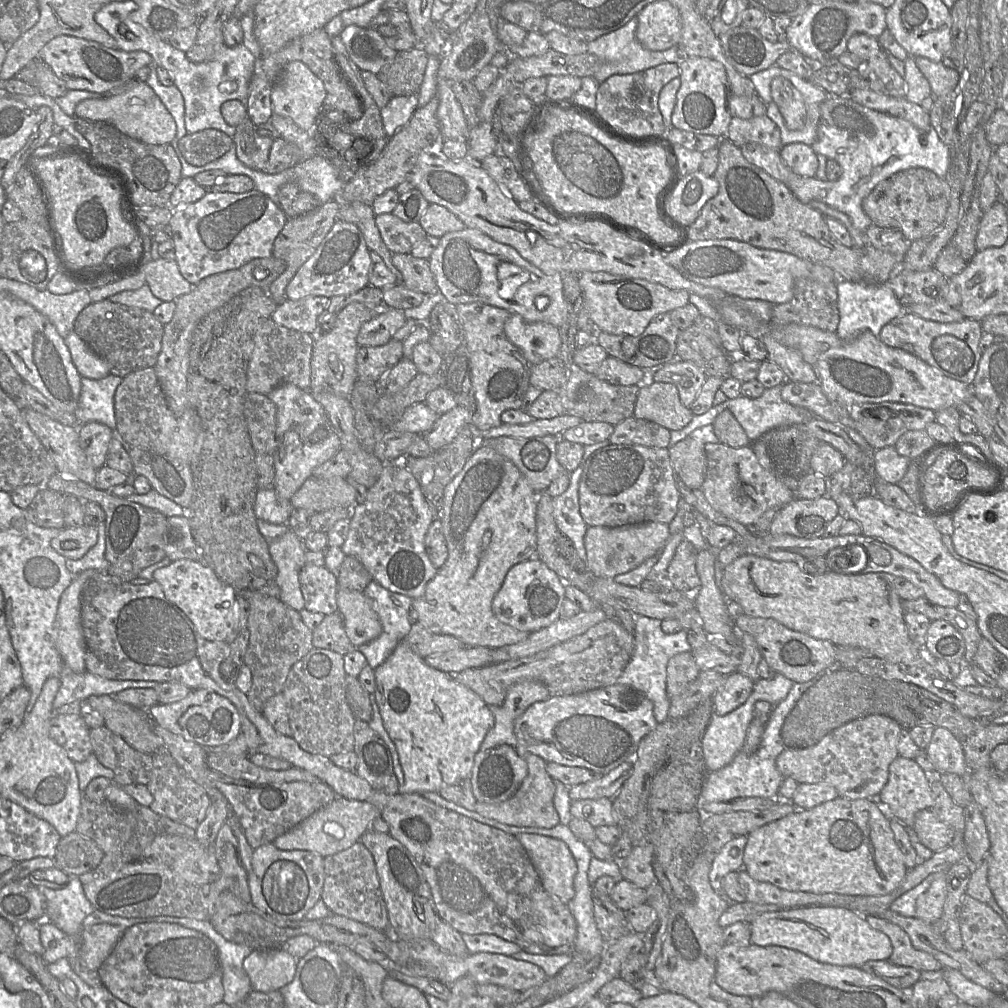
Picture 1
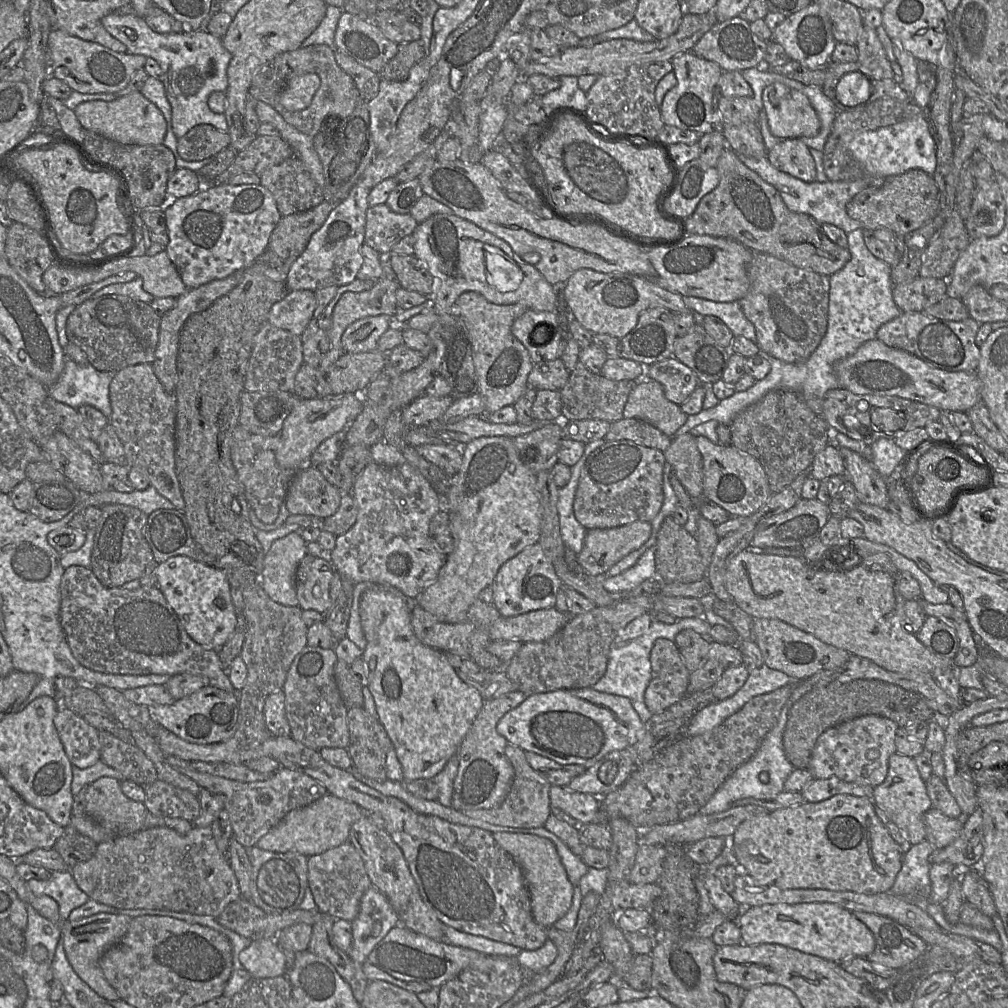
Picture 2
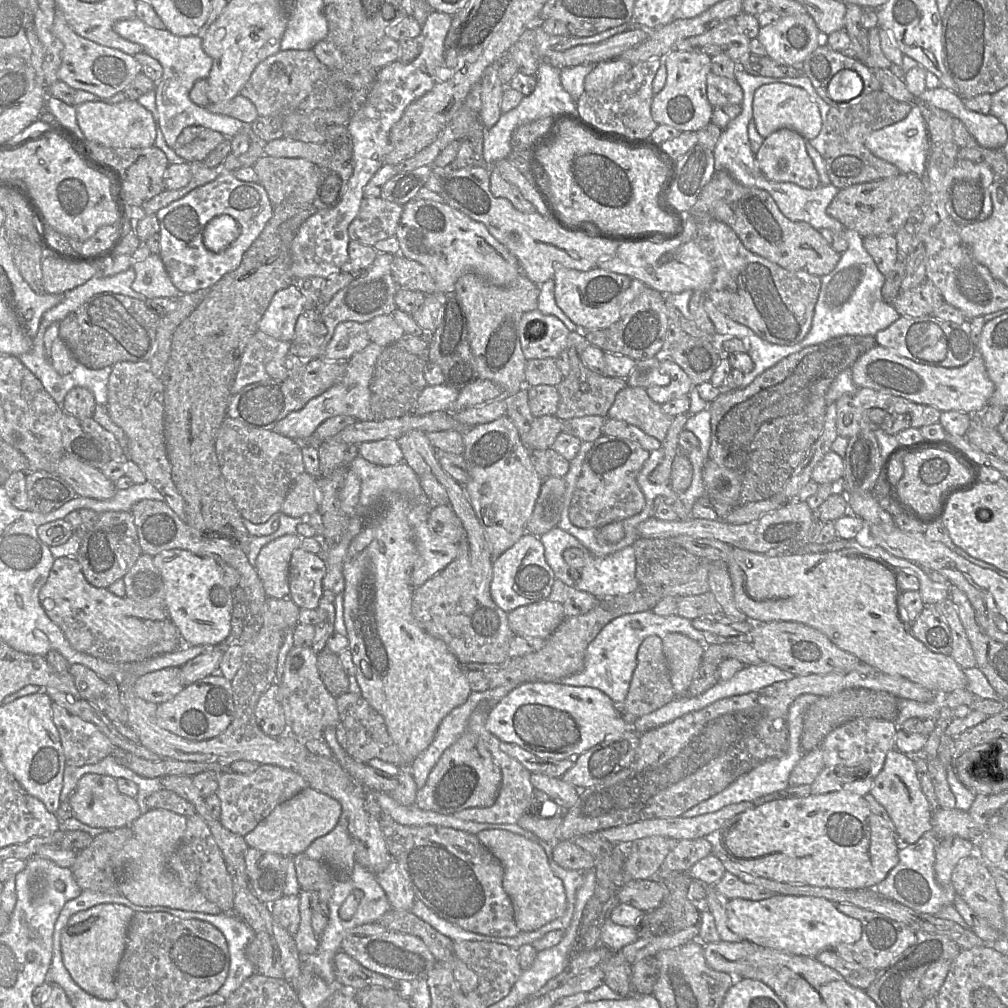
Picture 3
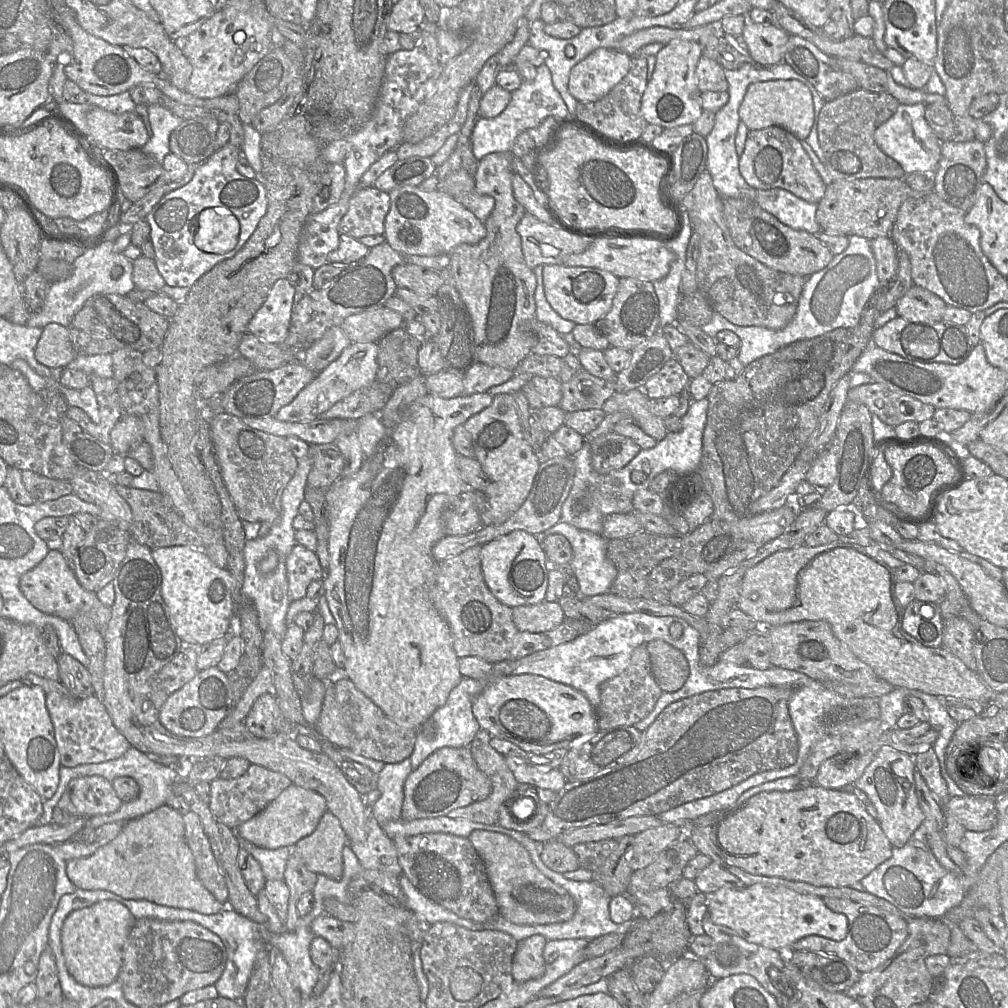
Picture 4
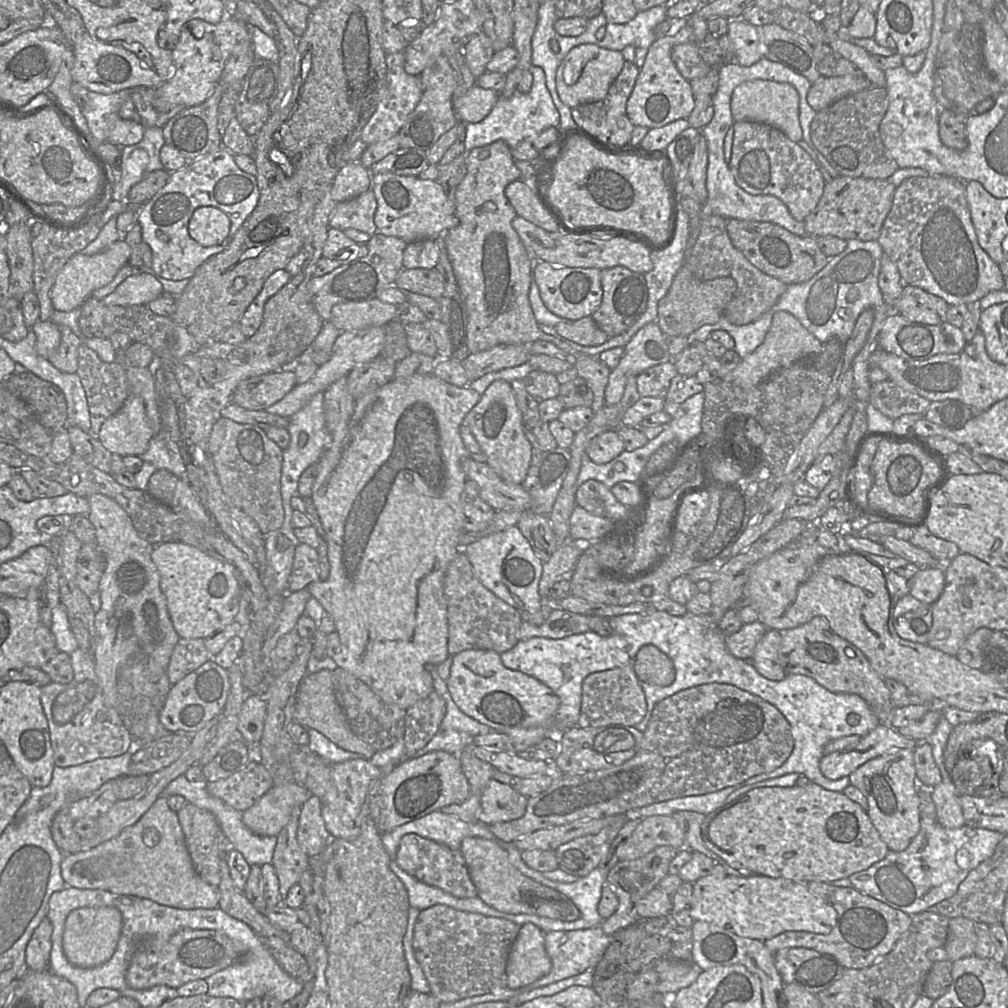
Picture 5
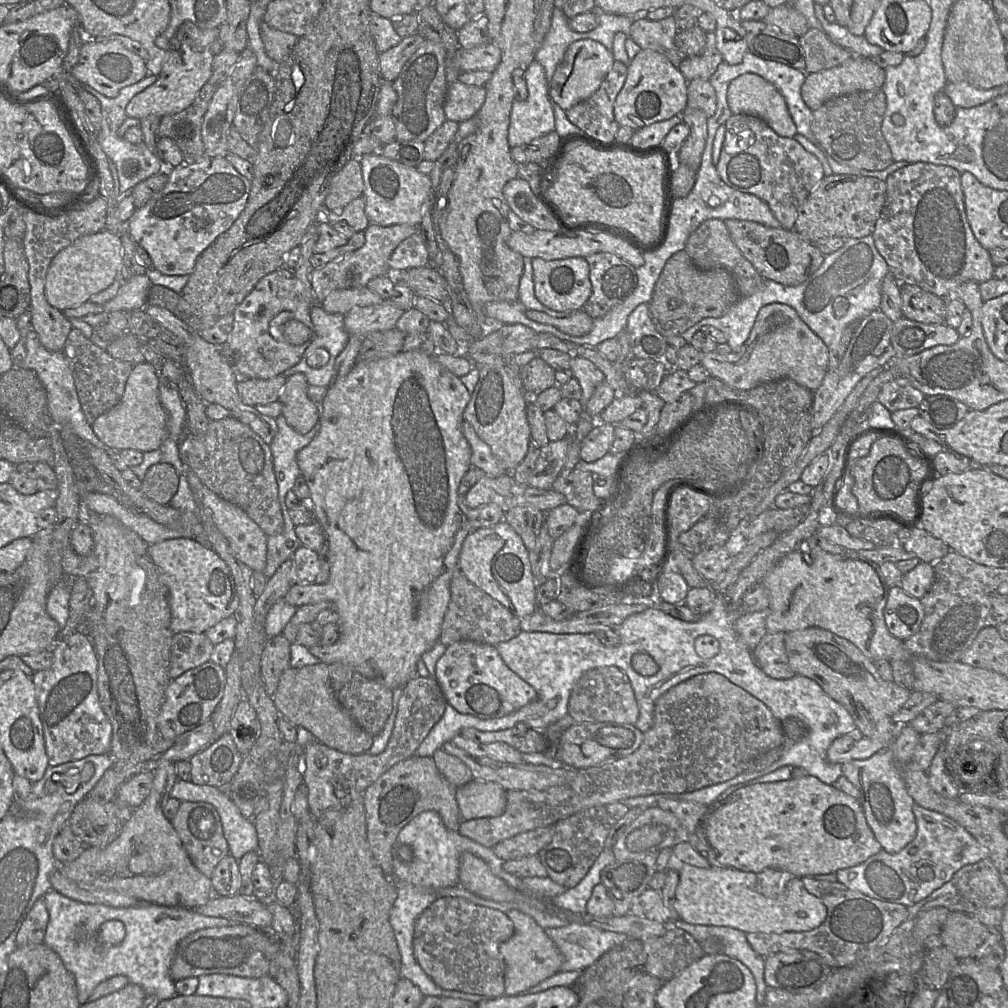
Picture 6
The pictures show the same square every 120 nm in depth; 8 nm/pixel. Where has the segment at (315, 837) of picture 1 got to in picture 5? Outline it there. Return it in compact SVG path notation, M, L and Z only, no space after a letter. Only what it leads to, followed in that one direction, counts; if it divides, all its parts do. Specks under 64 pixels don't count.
M297 783L273 786L243 813L243 823L260 836L277 836L287 825L296 807L313 794Z

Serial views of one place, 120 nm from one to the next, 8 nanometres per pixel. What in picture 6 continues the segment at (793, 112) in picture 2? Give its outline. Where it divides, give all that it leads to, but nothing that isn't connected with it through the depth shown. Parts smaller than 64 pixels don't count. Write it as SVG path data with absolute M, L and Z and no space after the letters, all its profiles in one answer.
M745 73L733 79L727 100L732 114L757 116L782 137L794 138L798 133L783 95L757 74Z

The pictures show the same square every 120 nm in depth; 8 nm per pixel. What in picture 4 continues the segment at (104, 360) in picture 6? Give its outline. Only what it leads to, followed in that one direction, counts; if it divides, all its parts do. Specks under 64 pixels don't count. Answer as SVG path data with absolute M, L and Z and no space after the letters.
M89 376L90 387L94 390L99 406L100 422L95 424L81 409L68 407L65 416L75 421L85 432L105 444L110 444L110 433L121 419L122 412L119 404L117 383L112 378Z

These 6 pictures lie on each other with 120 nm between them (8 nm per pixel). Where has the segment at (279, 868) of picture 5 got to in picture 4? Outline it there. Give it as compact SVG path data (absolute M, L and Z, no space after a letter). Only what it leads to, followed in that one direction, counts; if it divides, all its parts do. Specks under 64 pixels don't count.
M293 853L289 856L283 881L289 889L288 915L285 928L295 931L300 918L297 912L297 901L307 892L312 892L317 880L317 874L308 870L299 857Z

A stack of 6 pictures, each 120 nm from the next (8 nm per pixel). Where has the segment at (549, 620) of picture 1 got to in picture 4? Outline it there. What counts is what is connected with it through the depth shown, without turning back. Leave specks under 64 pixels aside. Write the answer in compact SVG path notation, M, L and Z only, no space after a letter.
M515 530L481 545L481 569L484 582L502 604L513 608L545 600L548 584L547 557L535 535Z

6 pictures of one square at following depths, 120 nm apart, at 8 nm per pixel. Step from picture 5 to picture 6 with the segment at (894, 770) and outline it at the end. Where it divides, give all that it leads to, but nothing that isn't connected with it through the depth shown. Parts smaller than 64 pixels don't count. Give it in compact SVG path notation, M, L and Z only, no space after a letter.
M901 725L890 747L868 759L853 760L841 765L842 775L861 793L860 804L869 828L882 850L889 854L901 851L916 836L917 825L912 811L915 802L907 792L900 765L913 761L919 737L920 734L909 725Z

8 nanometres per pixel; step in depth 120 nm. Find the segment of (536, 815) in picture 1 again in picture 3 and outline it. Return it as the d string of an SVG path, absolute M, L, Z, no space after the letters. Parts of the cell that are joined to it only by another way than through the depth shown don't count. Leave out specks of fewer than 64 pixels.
M491 735L488 741L488 750L490 751L495 764L499 766L502 774L502 783L497 800L490 807L467 808L454 813L454 817L478 823L516 824L524 814L530 811L534 791L534 787L530 781L532 773L518 760L504 753L500 749L501 742L502 741L494 735Z

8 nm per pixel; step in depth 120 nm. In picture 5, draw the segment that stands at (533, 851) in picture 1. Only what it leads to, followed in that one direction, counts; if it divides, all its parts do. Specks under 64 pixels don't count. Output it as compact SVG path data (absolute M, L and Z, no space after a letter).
M467 837L459 850L477 889L477 897L492 908L508 914L530 914L561 921L580 918L580 912L571 899L523 875L510 863L508 853L493 841Z

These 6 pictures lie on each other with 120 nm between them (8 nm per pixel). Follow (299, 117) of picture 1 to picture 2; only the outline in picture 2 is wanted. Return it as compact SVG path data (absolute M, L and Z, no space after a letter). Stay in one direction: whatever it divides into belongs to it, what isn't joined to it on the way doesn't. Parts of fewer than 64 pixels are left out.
M304 73L289 80L281 93L281 104L290 111L307 108L320 87L320 78L315 73Z

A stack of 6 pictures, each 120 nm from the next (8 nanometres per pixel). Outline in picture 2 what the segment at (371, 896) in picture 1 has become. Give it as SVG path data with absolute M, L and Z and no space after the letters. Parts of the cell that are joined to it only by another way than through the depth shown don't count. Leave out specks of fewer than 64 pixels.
M350 842L308 857L308 887L320 913L351 922L359 912L362 896L371 886L364 861Z

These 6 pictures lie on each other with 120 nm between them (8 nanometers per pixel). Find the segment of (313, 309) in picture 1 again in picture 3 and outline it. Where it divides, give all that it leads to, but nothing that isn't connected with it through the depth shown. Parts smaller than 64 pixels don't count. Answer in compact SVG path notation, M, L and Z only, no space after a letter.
M291 284L277 291L272 297L258 324L258 330L280 341L292 342L295 324L306 309L306 300Z

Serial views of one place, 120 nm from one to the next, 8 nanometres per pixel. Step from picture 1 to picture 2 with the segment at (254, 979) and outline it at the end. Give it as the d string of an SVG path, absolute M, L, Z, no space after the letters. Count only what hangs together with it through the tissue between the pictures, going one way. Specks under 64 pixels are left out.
M259 939L241 951L239 960L253 978L287 975L286 956L275 939Z

